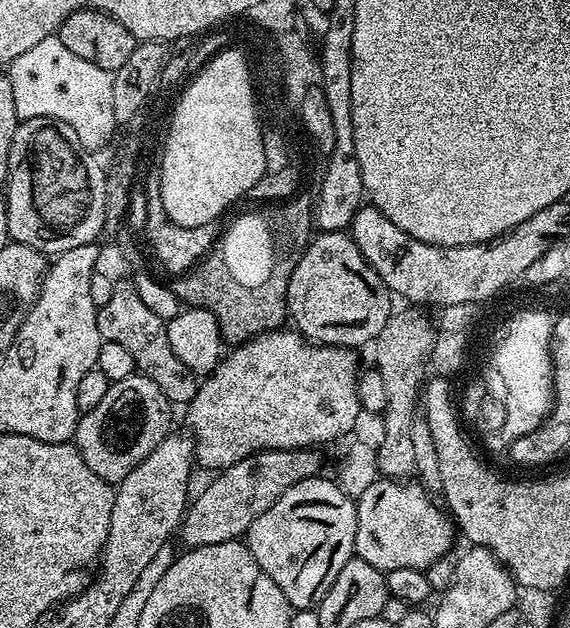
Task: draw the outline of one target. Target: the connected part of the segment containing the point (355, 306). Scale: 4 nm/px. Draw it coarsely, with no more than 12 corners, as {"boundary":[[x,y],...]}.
{"boundary":[[317,232],[288,288],[307,340],[361,347],[393,294],[347,232]]}

